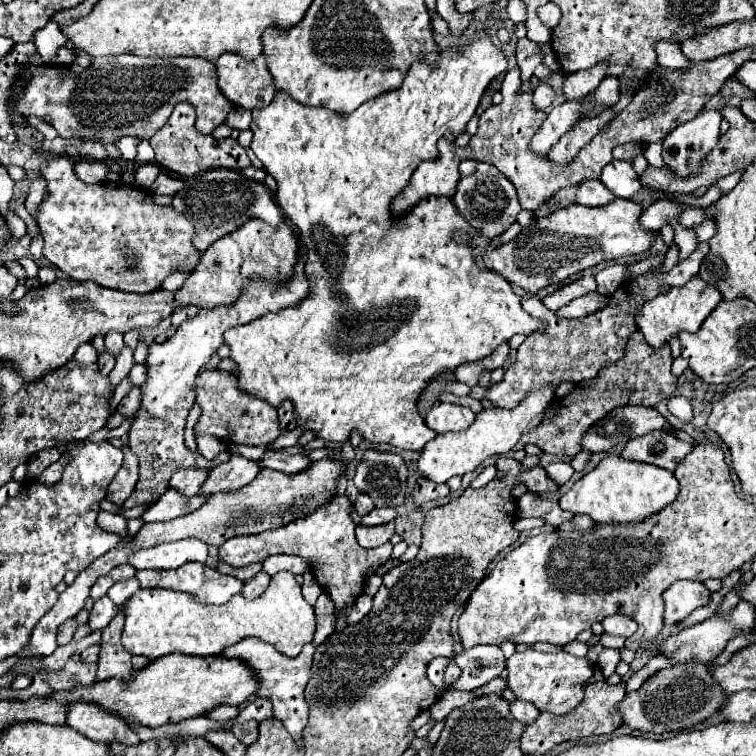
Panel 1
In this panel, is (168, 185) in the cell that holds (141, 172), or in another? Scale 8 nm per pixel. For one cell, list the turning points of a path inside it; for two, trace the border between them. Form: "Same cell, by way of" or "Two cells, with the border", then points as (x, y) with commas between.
Two cells, with the border (149, 190), (149, 188), (154, 184), (154, 181), (157, 179), (157, 176), (162, 171)

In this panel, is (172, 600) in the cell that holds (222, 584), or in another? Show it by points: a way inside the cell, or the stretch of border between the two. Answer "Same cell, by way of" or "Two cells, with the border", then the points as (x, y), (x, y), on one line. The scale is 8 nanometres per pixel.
Two cells, with the border (141, 588), (162, 588), (189, 593), (200, 603), (205, 603), (206, 605), (223, 605), (228, 603), (234, 595), (240, 594)

